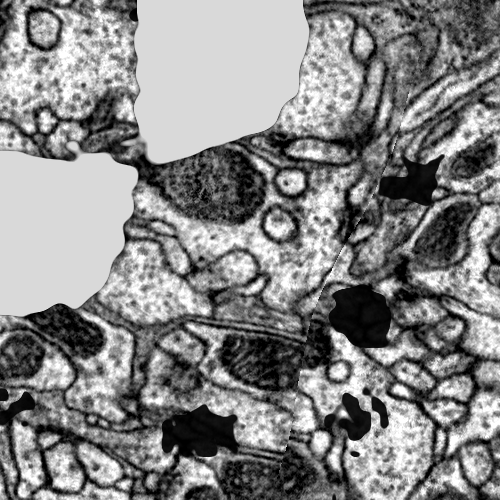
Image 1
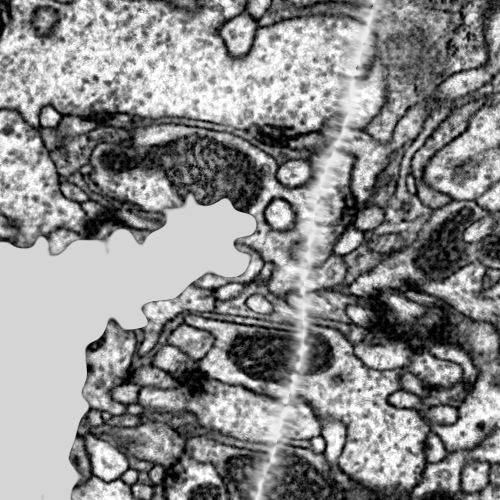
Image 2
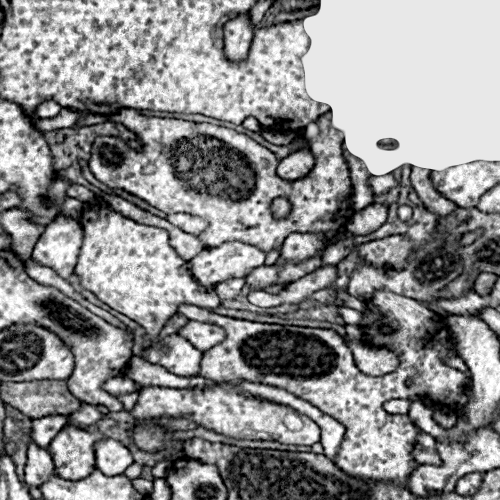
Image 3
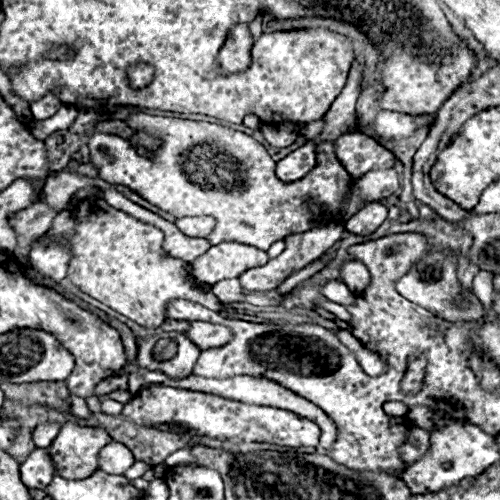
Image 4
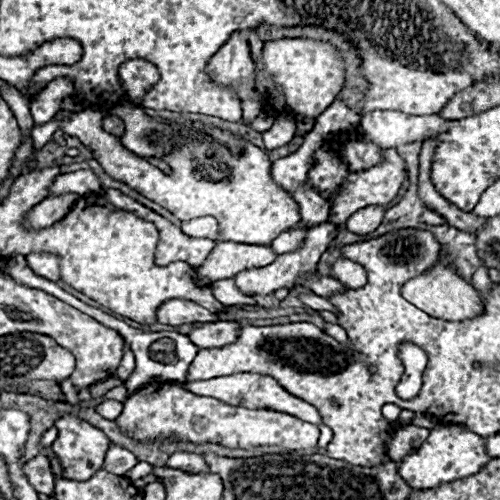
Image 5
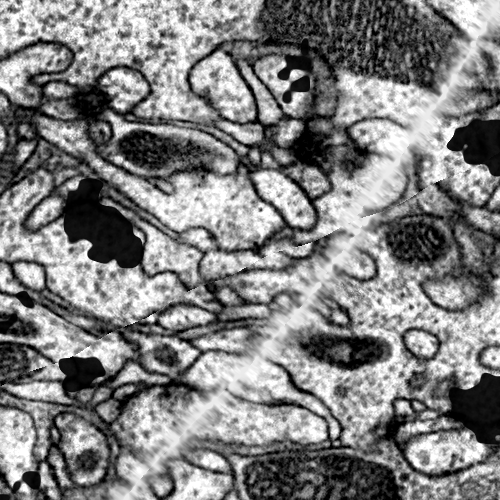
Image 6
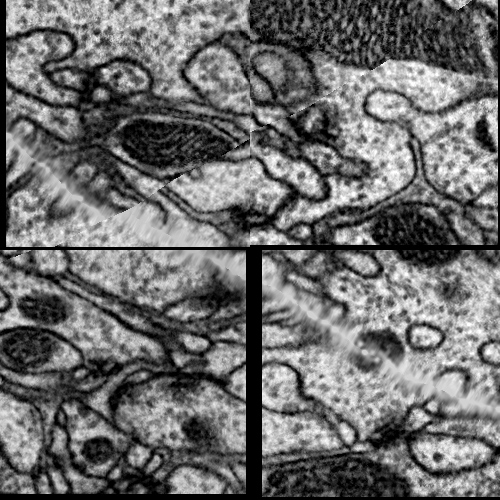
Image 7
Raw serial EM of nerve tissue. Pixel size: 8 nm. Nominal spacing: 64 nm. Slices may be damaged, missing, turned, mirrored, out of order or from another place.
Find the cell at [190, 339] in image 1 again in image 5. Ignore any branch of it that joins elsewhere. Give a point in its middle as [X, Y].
[210, 334]

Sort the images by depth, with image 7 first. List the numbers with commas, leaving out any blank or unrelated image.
7, 6, 5, 4, 3, 2, 1

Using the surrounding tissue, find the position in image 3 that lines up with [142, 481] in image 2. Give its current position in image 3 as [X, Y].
[143, 476]

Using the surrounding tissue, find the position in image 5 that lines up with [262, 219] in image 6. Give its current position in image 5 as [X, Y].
[274, 210]

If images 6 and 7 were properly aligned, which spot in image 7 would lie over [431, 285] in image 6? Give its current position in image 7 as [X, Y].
[433, 281]

